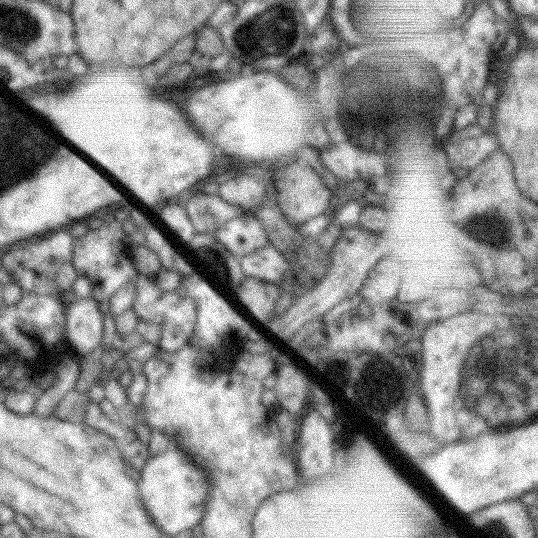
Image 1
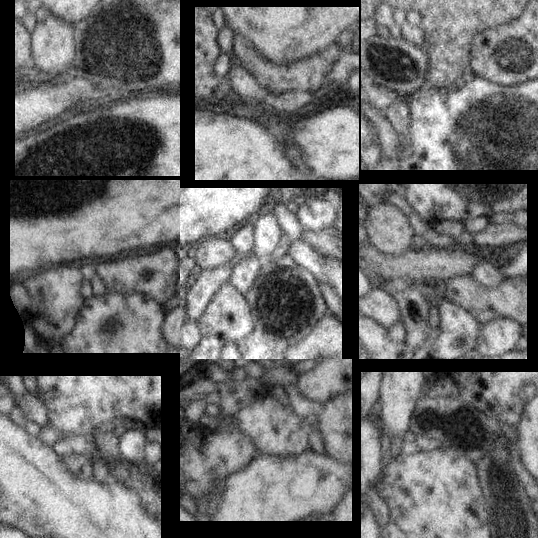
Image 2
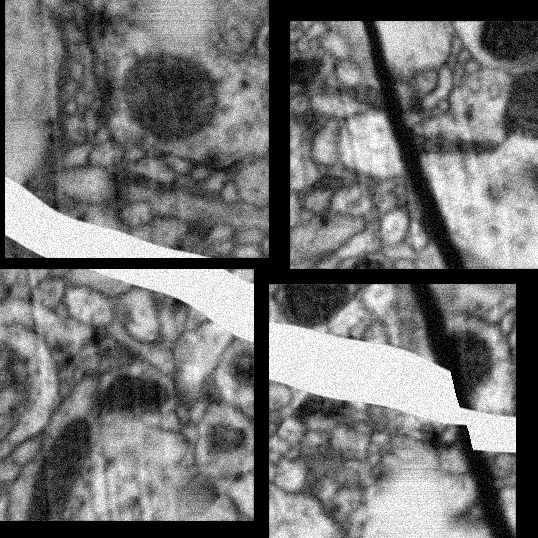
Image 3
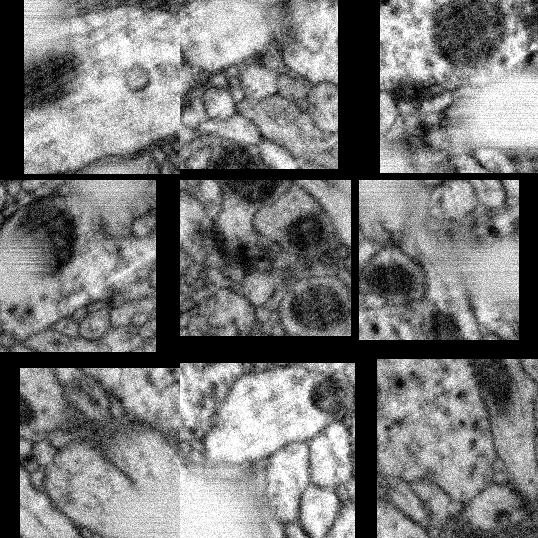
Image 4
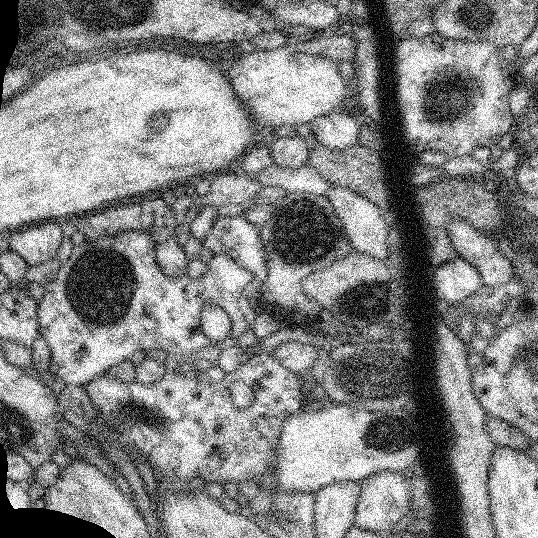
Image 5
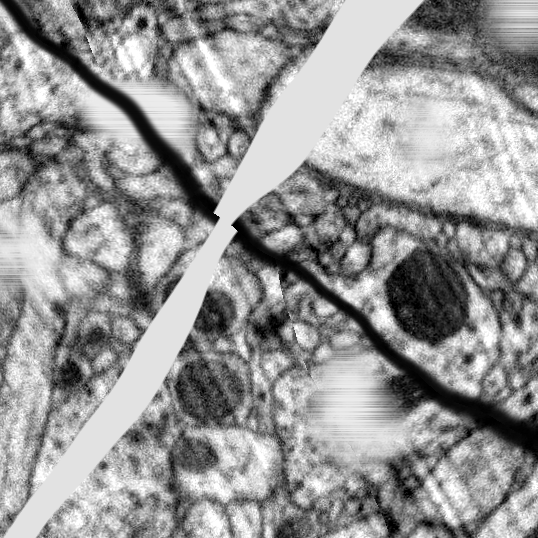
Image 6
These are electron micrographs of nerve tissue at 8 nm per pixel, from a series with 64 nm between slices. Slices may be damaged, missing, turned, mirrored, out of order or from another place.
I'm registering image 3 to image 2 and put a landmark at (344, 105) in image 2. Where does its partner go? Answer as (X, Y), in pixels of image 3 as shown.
(367, 105)

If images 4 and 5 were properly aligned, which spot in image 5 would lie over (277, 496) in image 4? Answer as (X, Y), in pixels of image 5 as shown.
(320, 534)

